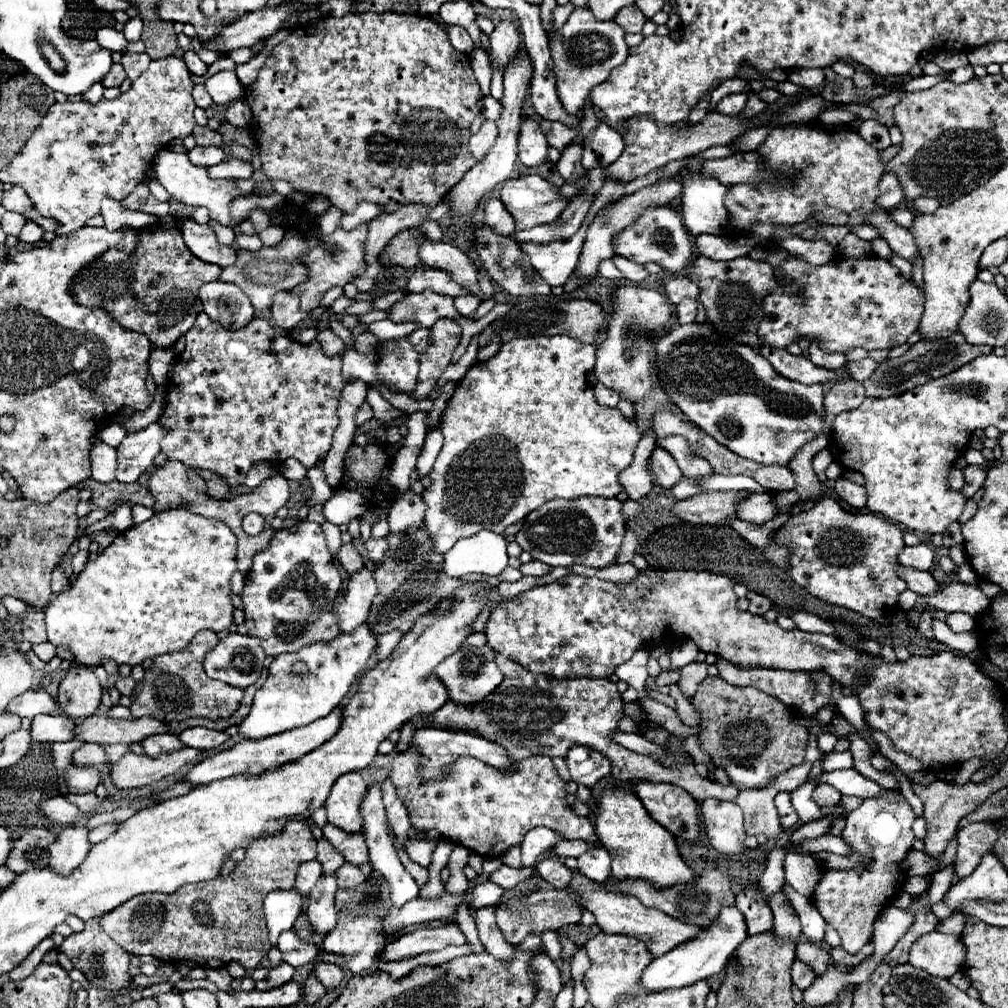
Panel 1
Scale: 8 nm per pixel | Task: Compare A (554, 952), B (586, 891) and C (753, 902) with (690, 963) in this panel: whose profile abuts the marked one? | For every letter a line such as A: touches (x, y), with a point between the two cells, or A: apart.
A: apart
B: touches (679, 944)
C: touches (744, 918)

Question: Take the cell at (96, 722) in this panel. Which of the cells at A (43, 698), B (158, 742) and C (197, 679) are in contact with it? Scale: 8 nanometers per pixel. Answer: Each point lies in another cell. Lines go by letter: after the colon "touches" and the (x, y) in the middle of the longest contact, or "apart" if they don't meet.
A: apart
B: touches (154, 734)
C: touches (151, 717)

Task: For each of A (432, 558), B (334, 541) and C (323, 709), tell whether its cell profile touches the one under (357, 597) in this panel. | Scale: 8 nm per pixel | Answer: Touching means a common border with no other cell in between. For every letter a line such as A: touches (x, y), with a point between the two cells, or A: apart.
A: touches (375, 596)
B: apart
C: touches (354, 629)

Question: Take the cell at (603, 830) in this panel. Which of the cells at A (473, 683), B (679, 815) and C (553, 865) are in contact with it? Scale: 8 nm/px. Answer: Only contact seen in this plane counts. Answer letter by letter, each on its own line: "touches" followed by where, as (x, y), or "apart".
A: apart
B: touches (650, 814)
C: apart

